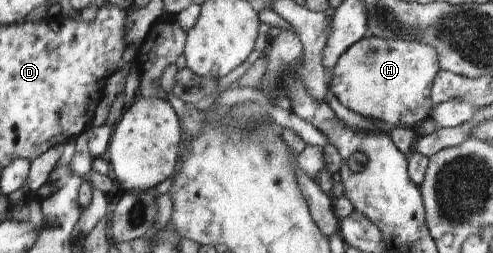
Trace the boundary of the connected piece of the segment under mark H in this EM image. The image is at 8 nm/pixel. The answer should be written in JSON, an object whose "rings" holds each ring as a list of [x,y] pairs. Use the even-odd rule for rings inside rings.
{"rings":[[[368,34],[350,46],[350,49],[342,54],[336,65],[329,71],[329,90],[342,106],[364,118],[373,119],[386,130],[398,126],[413,129],[427,120],[430,112],[435,108],[431,100],[431,92],[433,82],[441,70],[439,62],[436,48],[421,40],[398,38],[398,36],[377,38]]]}

